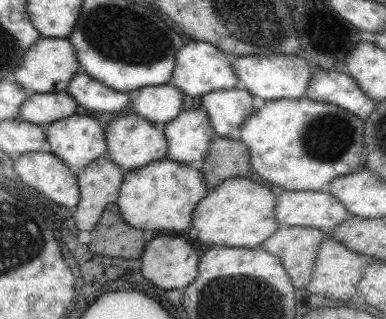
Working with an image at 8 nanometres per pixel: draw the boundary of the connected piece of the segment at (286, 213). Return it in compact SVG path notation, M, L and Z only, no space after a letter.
M282 191L276 195L274 219L281 226L298 226L330 232L350 217L338 199L327 191Z

